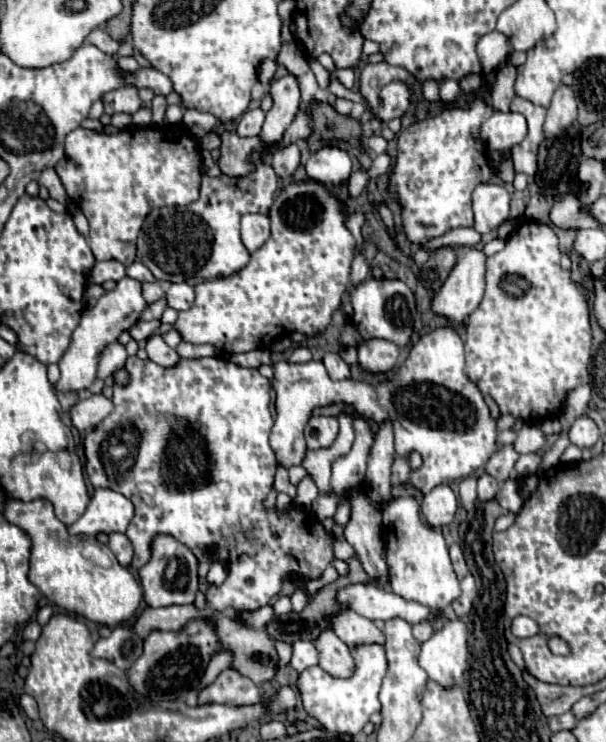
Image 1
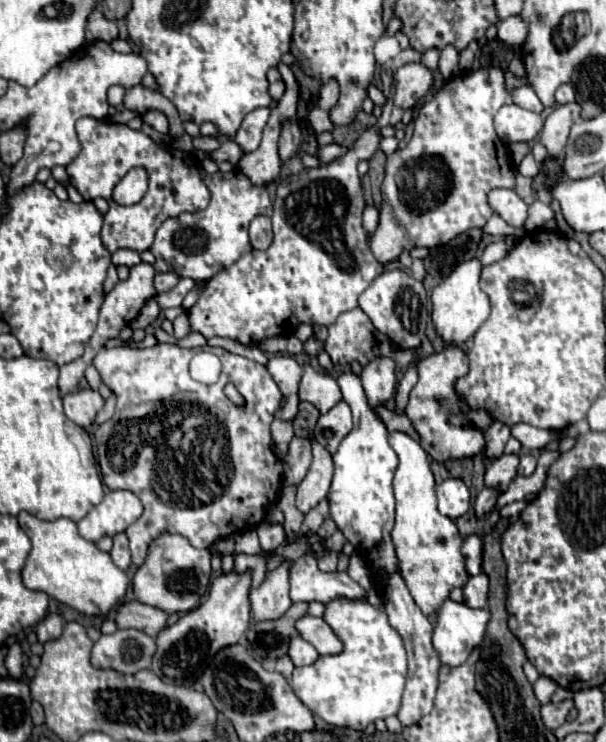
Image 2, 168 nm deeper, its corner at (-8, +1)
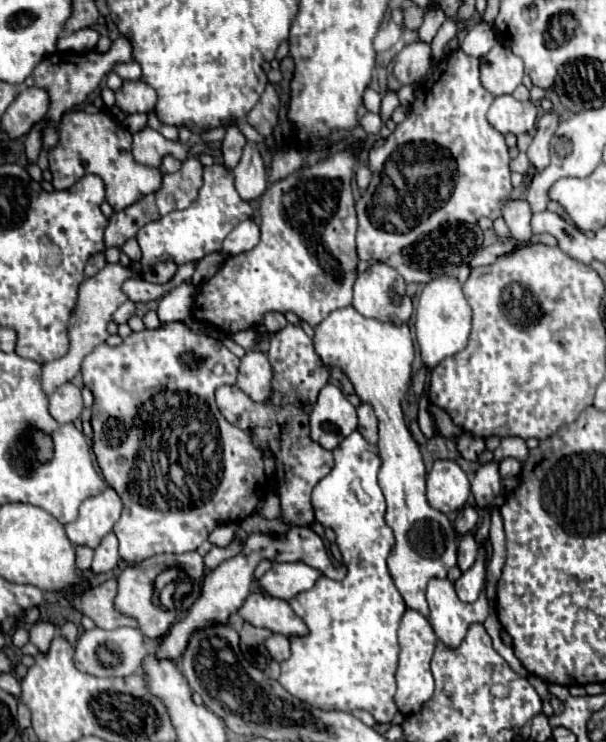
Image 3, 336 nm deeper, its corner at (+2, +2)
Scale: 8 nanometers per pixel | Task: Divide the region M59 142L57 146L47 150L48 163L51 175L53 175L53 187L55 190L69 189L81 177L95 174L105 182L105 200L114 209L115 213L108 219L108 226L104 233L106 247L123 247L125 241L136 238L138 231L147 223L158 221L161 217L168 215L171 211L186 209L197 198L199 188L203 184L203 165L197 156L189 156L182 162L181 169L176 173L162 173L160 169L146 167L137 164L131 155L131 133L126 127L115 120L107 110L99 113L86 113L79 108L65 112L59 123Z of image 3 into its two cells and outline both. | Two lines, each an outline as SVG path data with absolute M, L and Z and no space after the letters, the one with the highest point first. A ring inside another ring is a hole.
M79 108L65 112L59 123L59 142L47 150L48 163L55 190L69 189L81 177L95 174L105 182L105 200L115 212L130 207L136 201L160 190L162 171L137 164L131 155L131 133L115 120L107 110L86 113Z
M189 156L182 162L181 169L176 173L162 173L160 190L153 194L145 195L145 198L136 201L130 207L113 213L108 219L108 226L104 233L106 247L123 247L125 241L136 238L138 231L147 223L158 221L161 217L168 215L171 211L186 209L197 198L199 188L203 184L203 165L197 156Z

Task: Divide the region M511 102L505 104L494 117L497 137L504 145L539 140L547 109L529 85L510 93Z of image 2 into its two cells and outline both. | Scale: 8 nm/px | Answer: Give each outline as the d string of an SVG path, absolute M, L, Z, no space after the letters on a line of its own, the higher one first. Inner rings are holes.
M529 85L521 86L513 93L510 93L511 102L520 106L520 108L525 108L531 110L531 112L545 114L547 109L543 106L541 100L534 92L534 88Z
M510 102L497 111L494 117L494 128L497 137L506 146L518 142L531 144L539 140L544 126L544 117L545 114L531 112Z

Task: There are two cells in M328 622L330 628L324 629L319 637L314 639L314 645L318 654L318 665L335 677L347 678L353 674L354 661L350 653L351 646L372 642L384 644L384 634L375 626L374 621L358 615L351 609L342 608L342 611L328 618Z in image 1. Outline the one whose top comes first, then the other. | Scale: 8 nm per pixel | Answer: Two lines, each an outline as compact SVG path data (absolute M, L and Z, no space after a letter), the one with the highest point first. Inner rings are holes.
M342 608L342 611L328 618L328 622L330 629L349 647L372 642L384 644L384 634L375 626L374 621L351 609Z
M324 629L319 637L314 639L319 666L335 677L351 677L354 670L354 661L350 647L343 643L333 629Z

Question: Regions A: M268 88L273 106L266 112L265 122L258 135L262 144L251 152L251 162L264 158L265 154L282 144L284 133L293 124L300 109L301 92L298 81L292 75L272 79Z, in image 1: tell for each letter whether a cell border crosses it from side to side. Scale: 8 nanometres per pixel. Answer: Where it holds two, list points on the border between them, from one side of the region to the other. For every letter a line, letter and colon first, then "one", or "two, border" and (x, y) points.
A: one

